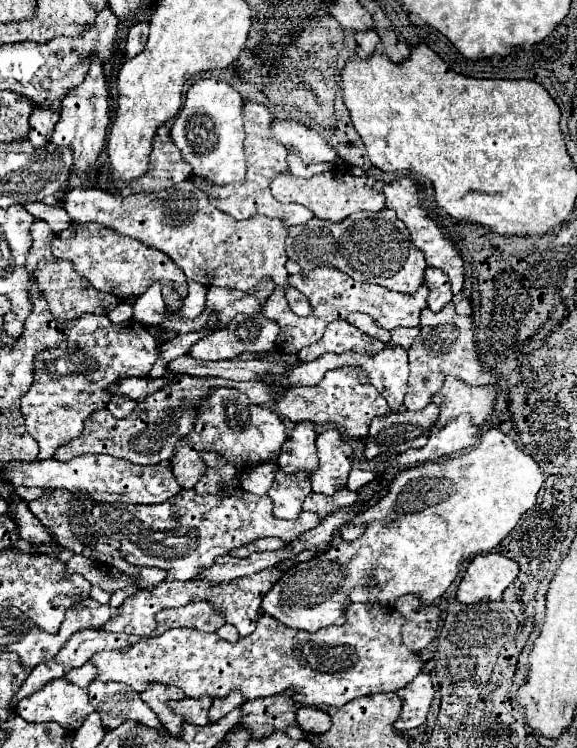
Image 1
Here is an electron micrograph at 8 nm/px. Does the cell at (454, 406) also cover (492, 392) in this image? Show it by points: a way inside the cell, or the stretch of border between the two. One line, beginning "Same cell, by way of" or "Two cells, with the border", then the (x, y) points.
Same cell, by way of (473, 405)

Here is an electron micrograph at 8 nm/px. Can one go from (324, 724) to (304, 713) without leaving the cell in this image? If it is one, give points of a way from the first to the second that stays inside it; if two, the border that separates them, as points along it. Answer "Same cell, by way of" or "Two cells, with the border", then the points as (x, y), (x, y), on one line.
Same cell, by way of (307, 712)

